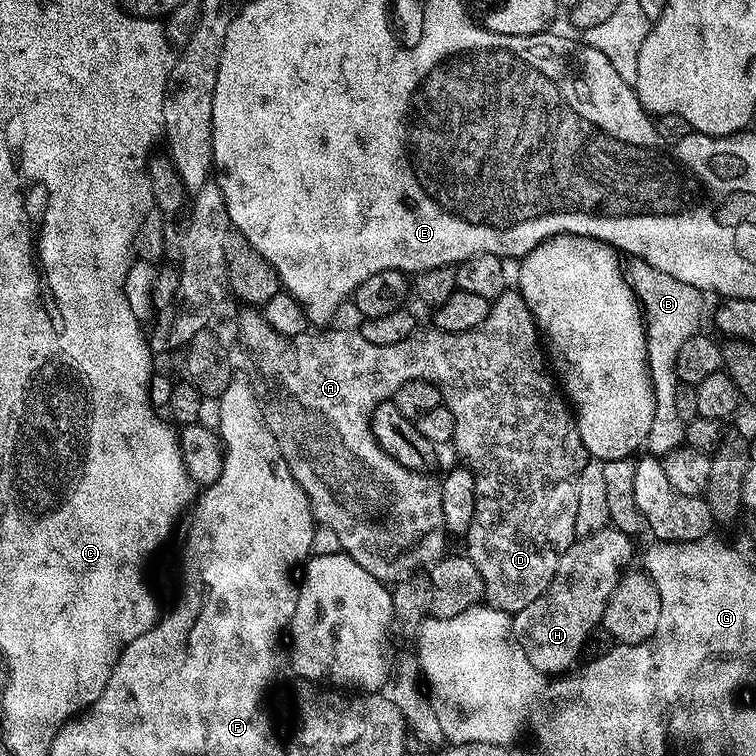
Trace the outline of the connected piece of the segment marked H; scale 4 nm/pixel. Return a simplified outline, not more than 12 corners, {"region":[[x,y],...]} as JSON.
{"region":[[579,537],[512,616],[540,673],[582,656],[629,567],[633,537]]}

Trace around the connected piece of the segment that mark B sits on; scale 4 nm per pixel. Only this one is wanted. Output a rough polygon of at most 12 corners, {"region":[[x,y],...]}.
{"region":[[642,260],[626,275],[640,301],[654,412],[646,448],[685,443],[674,394],[682,342],[702,293]]}

